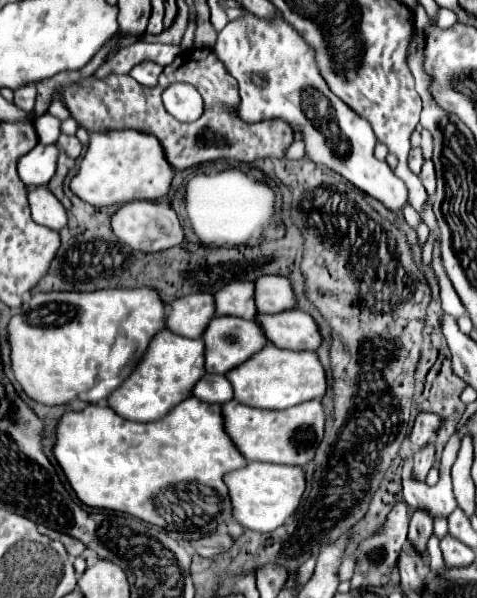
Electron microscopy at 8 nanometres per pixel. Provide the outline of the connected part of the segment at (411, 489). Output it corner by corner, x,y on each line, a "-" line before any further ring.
453,435
449,443
445,445
443,457
441,457
441,479
435,487
423,487
423,483
403,479
403,499
413,509
425,509
431,513
431,517
443,517
449,519
449,515
457,509
457,499
453,493
451,483
451,465
457,459
459,451
459,439

